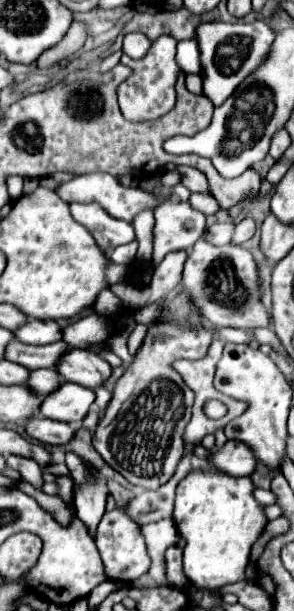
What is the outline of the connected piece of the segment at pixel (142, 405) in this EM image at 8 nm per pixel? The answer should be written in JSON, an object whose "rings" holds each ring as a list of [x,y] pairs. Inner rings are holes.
{"rings":[[[178,294],[172,302],[166,302],[164,308],[168,322],[160,322],[148,330],[144,346],[116,382],[106,414],[100,418],[92,436],[96,452],[108,466],[120,472],[130,484],[148,490],[160,488],[176,472],[184,450],[182,432],[190,420],[194,402],[194,392],[176,374],[172,362],[180,358],[202,358],[212,342],[212,330],[202,328],[198,320],[190,318],[188,312],[192,312],[192,306],[184,296]],[[186,320],[190,320],[192,328],[184,326]]]}

